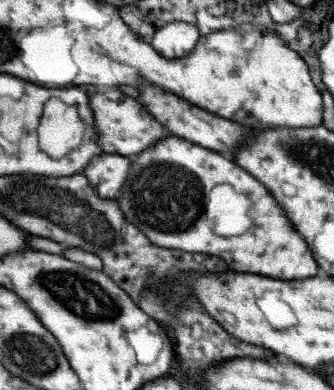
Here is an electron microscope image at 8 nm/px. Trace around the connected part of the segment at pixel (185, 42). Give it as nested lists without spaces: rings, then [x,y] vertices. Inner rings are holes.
[[[169,22],[152,35],[150,46],[165,59],[179,59],[194,50],[200,38],[198,29],[189,23]]]

